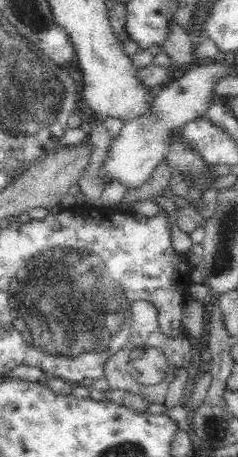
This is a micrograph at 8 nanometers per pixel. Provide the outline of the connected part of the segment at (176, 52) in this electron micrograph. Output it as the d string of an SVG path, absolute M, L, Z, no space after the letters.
M174 19L167 22L166 40L159 46L161 52L164 52L171 60L180 61L192 65L194 62L199 62L193 54L191 48L191 38L182 25L176 23Z

